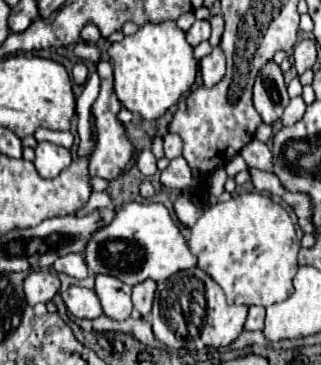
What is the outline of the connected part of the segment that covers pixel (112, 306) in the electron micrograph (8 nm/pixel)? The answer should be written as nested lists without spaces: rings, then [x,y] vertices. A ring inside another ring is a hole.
[[[97,275],[95,277],[95,293],[101,301],[103,313],[111,319],[123,321],[131,315],[131,287],[123,281],[115,279],[113,275]]]

